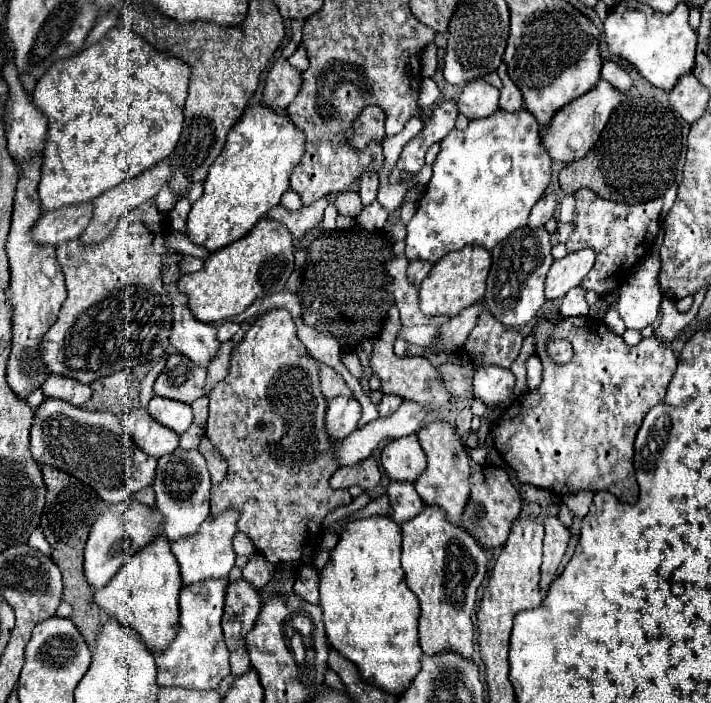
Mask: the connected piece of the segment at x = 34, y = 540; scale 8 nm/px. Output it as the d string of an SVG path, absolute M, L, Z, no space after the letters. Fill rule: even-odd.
M35 528L35 532L31 532L31 538L29 538L29 542L33 544L33 548L37 546L41 552L43 552L46 556L51 557L51 547L50 544L45 540L45 536L43 536L43 532L39 530L39 528Z

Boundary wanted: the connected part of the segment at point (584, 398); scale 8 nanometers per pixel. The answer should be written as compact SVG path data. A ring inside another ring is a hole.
M565 318L565 320L559 320L557 324L549 322L549 320L539 320L531 332L531 336L535 338L535 348L537 348L537 356L541 358L543 362L543 380L539 384L539 388L535 390L527 390L525 394L521 394L517 398L515 404L511 404L505 414L501 414L501 418L497 420L497 424L493 426L493 432L489 434L497 452L503 456L503 460L513 468L513 472L517 474L519 482L521 484L533 484L537 488L543 488L543 490L549 490L551 494L555 496L567 496L567 494L577 494L581 490L589 490L589 492L601 492L601 490L607 490L611 492L617 500L625 502L625 504L635 504L637 502L637 496L639 496L639 486L637 486L637 480L635 480L635 468L633 468L633 442L635 442L635 436L637 436L637 430L639 426L643 424L643 418L647 416L647 412L659 404L663 398L665 398L665 392L667 392L667 386L675 374L675 368L677 368L677 356L671 348L669 342L661 342L657 336L649 336L649 338L643 338L637 346L627 346L625 340L617 334L613 334L603 320L593 320L593 318ZM547 336L565 336L571 340L573 344L573 360L565 366L557 366L545 352L545 342L547 342Z

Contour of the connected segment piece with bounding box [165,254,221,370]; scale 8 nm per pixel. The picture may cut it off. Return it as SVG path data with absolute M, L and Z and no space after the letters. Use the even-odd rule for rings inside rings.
M167 256L165 258L165 266L167 266L167 274L165 274L165 284L167 284L167 290L169 290L169 296L171 296L171 302L173 302L173 330L171 330L171 336L169 336L169 342L183 354L187 356L191 362L199 364L201 368L209 368L211 360L217 356L219 352L219 346L221 342L217 340L217 326L213 324L203 324L199 320L195 320L195 316L191 314L191 310L187 308L187 298L177 290L177 280L179 280L179 274L177 274L177 264L179 264L179 256Z

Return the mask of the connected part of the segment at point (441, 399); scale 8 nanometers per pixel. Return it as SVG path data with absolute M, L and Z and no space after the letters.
M393 305L387 313L387 319L377 340L373 343L373 351L369 358L369 366L373 376L381 380L381 390L385 394L399 394L407 400L419 400L419 404L431 404L435 412L447 412L451 408L451 400L439 392L439 384L435 384L435 366L425 358L397 358L393 352L395 330L399 330L401 322L399 310Z

